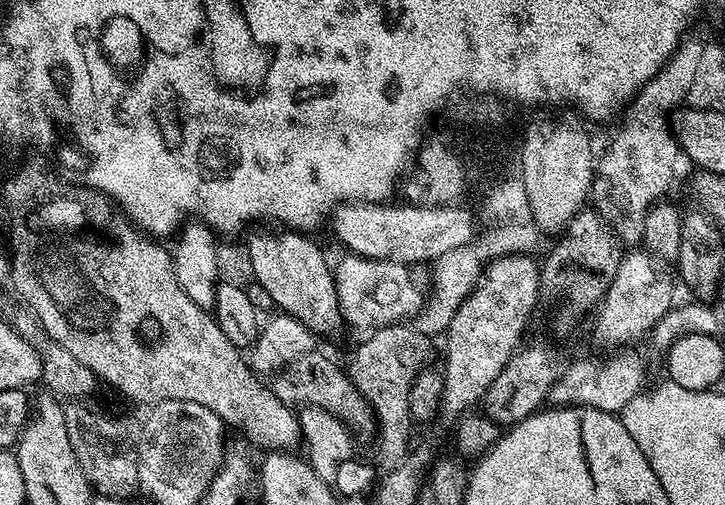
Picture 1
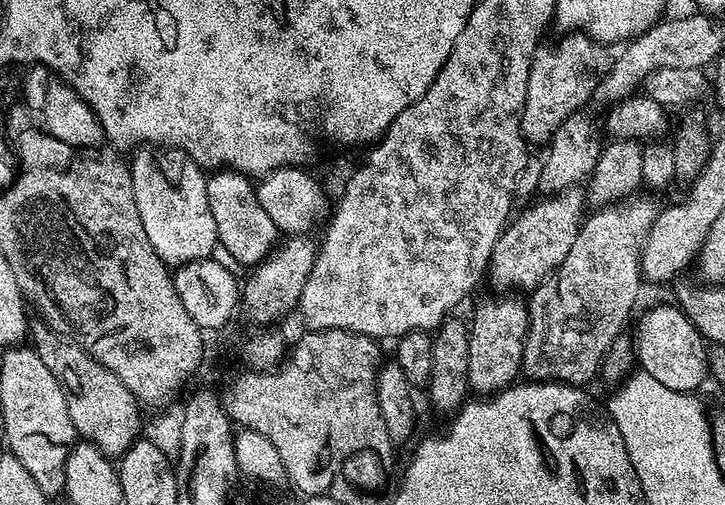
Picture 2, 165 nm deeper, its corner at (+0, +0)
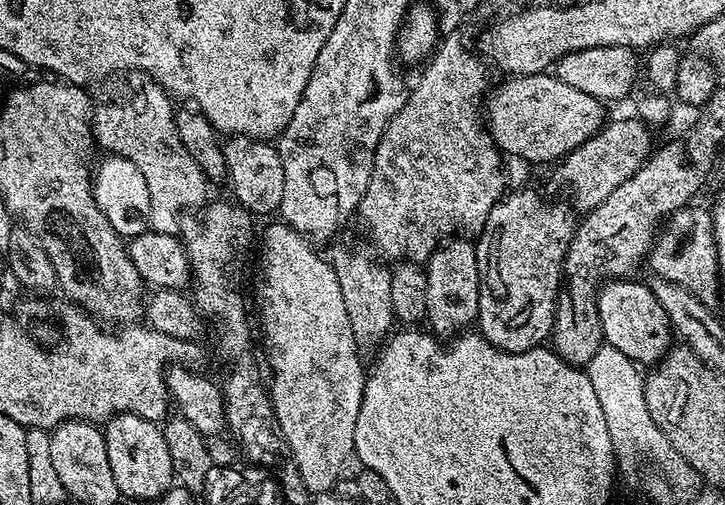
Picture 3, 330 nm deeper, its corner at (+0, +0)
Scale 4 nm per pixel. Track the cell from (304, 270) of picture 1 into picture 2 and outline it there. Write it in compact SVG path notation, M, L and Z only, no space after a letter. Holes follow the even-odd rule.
M230 168L213 171L206 182L206 198L210 198L210 214L214 214L219 247L225 248L238 263L247 266L265 260L282 236L256 197L256 187L244 173L233 172Z

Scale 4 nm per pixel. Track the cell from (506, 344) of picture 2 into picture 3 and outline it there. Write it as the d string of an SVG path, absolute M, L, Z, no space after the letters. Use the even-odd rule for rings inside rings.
M532 186L521 187L519 190L512 190L507 193L494 206L494 210L490 210L490 214L486 218L484 227L478 233L478 239L475 241L478 274L480 275L480 293L478 294L478 310L475 323L480 326L478 328L479 335L484 337L486 342L490 342L498 349L499 352L529 352L532 348L539 348L551 337L552 330L555 326L556 304L559 302L561 287L564 282L564 259L567 256L568 247L571 244L572 236L577 230L577 217L572 217L573 209L567 208L564 204L551 204L548 200L543 200L538 193L532 189Z

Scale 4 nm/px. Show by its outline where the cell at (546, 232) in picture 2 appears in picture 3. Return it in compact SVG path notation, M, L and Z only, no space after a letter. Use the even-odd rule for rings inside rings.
M639 118L609 121L587 142L566 156L557 167L558 178L574 196L575 207L582 209L582 212L591 211L647 163L654 151L651 135L653 133L649 126Z

